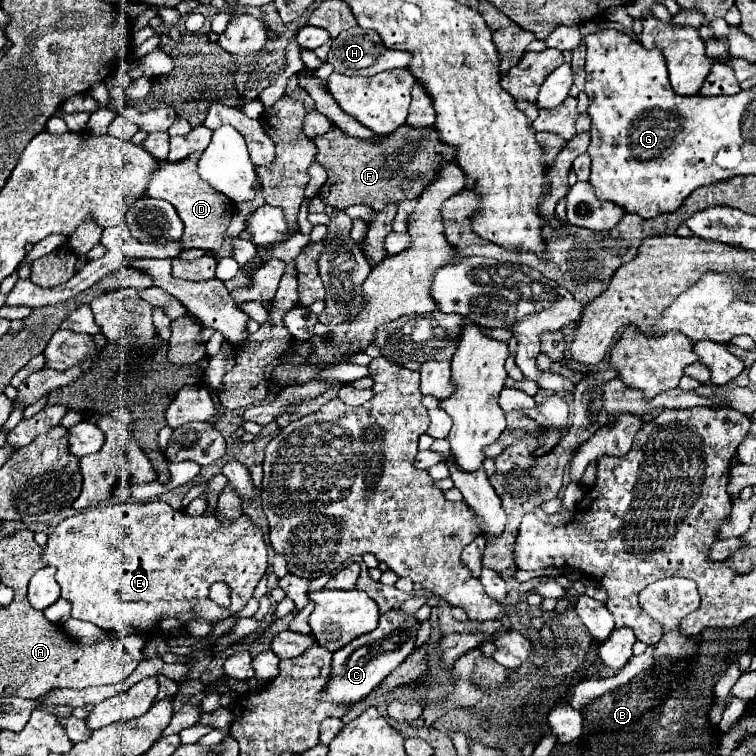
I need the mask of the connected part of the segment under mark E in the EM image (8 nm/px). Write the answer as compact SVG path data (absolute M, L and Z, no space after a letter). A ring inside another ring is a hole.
M138 502L88 508L72 518L62 520L48 536L42 560L54 566L56 582L62 588L62 598L72 604L72 618L96 624L106 632L128 632L144 638L168 636L186 628L190 620L204 618L218 622L246 606L254 588L266 574L266 544L262 530L242 514L232 526L222 526L218 514L188 516L172 510L164 502ZM214 582L224 582L230 588L230 606L222 608L210 600L208 592Z

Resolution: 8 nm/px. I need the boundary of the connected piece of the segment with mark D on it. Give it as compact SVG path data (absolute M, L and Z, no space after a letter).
M196 152L176 164L160 160L160 168L152 174L146 192L150 198L166 200L176 208L180 220L184 222L182 250L200 248L200 250L212 252L212 256L216 260L220 260L220 258L232 256L232 238L228 236L228 226L230 226L230 218L234 214L234 202L230 198L222 196L218 190L210 188L210 184L206 184L206 180L202 180L198 176L196 166L198 166L200 156L202 156L202 152Z

